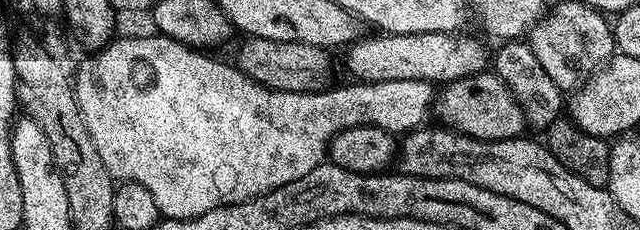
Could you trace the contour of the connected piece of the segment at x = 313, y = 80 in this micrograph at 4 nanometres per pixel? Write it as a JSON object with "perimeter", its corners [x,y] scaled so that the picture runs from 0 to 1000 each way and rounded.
{"perimeter":[[[386,157],[384,178],[372,213],[372,235],[363,252],[364,278],[384,335],[392,335],[420,387],[431,396],[456,396],[458,404],[481,404],[497,396],[511,365],[509,313],[516,300],[511,217],[498,196],[481,187],[450,187],[427,178],[411,161]]]}

